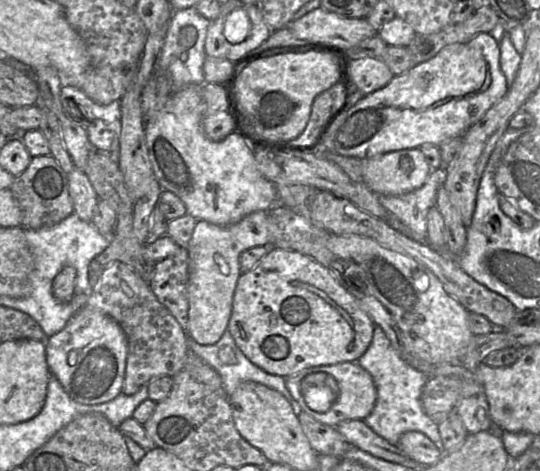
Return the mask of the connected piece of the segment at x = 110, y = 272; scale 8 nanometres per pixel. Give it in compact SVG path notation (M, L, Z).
M120 261L107 265L85 306L99 309L114 319L127 336L128 352L122 393L135 394L153 378L174 376L184 369L188 355L187 332L131 266Z

